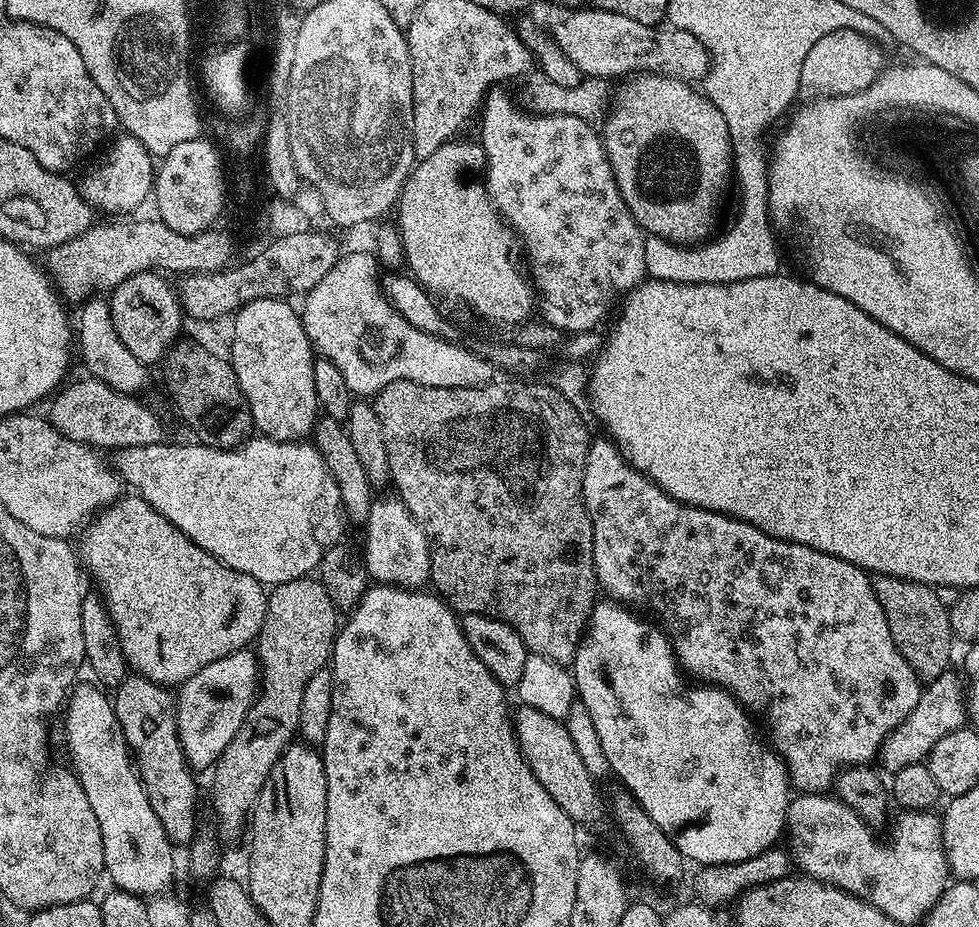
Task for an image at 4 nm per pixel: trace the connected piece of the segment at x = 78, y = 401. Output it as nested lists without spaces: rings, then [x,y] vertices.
[[[83,379],[61,387],[47,405],[47,420],[63,436],[69,436],[74,442],[86,444],[89,448],[97,450],[165,443],[163,418],[150,405],[143,404],[139,395],[119,392],[101,380]]]

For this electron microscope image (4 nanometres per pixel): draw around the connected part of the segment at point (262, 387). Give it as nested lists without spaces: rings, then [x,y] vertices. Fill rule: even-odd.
[[[287,299],[255,300],[235,313],[232,324],[232,356],[230,363],[238,378],[238,386],[252,411],[252,422],[257,433],[271,440],[298,440],[313,431],[318,419],[318,405],[314,394],[314,349],[308,340],[299,311],[291,308]]]

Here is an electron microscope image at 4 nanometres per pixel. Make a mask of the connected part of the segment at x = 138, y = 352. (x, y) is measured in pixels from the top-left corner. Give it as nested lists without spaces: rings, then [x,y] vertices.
[[[139,272],[111,289],[108,300],[118,338],[122,338],[134,358],[149,366],[159,365],[163,361],[168,349],[181,339],[180,327],[186,323],[177,289],[173,285],[171,288],[164,280],[167,279],[158,272]]]

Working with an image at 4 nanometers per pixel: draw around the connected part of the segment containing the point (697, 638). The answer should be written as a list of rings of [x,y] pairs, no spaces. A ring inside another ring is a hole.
[[[593,439],[589,443],[582,478],[584,505],[594,534],[594,566],[599,587],[603,591],[605,588],[609,597],[620,602],[645,600],[652,608],[676,608],[675,639],[688,640],[688,668],[696,675],[693,677],[697,681],[726,689],[749,713],[761,712],[764,715],[764,724],[772,735],[771,747],[784,761],[791,787],[797,793],[827,793],[835,785],[836,773],[840,769],[848,767],[849,764],[871,765],[872,759],[875,761],[879,757],[884,739],[906,719],[914,706],[918,706],[922,681],[910,666],[910,662],[902,658],[898,646],[894,646],[894,638],[890,638],[890,626],[886,626],[886,614],[882,606],[878,606],[878,598],[874,598],[869,573],[822,550],[774,538],[758,530],[758,526],[750,522],[742,522],[721,512],[678,502],[672,496],[667,496],[649,476],[644,476],[629,464],[611,439],[603,439]]]

